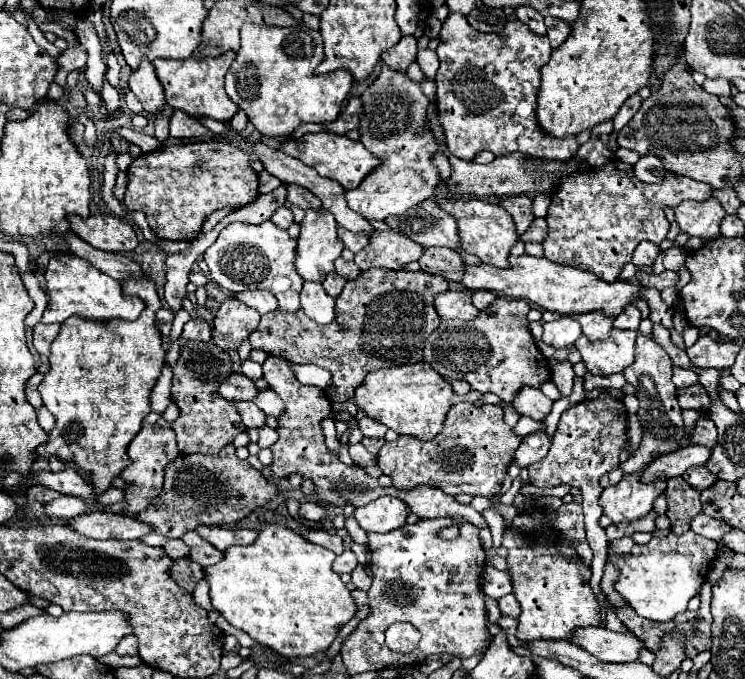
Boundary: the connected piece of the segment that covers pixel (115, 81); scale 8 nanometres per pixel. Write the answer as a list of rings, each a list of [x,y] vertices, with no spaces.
[[[106,36],[106,47],[108,49],[107,63],[109,65],[109,69],[107,72],[107,80],[118,92],[120,92],[121,91],[119,81],[120,65],[118,64],[118,61],[114,53],[112,53],[112,44],[110,43],[107,36]]]

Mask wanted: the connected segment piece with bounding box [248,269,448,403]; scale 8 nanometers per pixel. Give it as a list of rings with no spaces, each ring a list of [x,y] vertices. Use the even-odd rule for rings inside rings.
[[[366,269],[354,281],[348,281],[336,299],[336,321],[318,325],[302,311],[280,313],[270,311],[262,315],[258,329],[250,335],[252,349],[262,349],[268,355],[282,357],[292,363],[312,363],[332,373],[334,401],[348,401],[354,389],[364,381],[366,373],[422,361],[424,339],[438,329],[440,317],[434,311],[434,297],[448,289],[448,281],[426,271],[390,271]]]

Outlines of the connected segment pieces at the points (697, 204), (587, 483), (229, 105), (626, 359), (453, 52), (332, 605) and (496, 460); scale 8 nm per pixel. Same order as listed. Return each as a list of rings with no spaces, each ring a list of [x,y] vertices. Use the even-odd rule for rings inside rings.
[[[682,201],[676,209],[676,223],[682,233],[688,237],[698,237],[704,241],[718,239],[720,223],[726,217],[726,211],[718,205],[718,201]]]
[[[608,395],[606,399],[584,399],[572,407],[568,407],[558,423],[558,429],[554,431],[552,437],[552,447],[548,451],[548,455],[530,465],[530,483],[536,487],[556,487],[556,485],[570,485],[570,487],[580,487],[582,491],[582,508],[584,514],[584,525],[586,531],[586,541],[594,551],[594,559],[592,559],[592,579],[590,579],[590,587],[596,593],[598,599],[598,607],[600,607],[600,621],[602,627],[606,625],[606,595],[600,589],[600,579],[602,579],[602,571],[604,571],[604,563],[608,561],[608,539],[604,529],[598,525],[598,519],[602,517],[602,507],[600,507],[599,497],[602,493],[600,487],[600,477],[606,475],[612,469],[618,469],[620,461],[618,455],[626,445],[626,421],[628,421],[628,413],[626,407],[620,399],[614,399]]]
[[[228,51],[220,57],[206,57],[206,59],[184,59],[184,61],[178,61],[178,59],[158,59],[158,61],[152,61],[154,67],[156,67],[156,75],[164,87],[164,95],[166,95],[166,103],[170,107],[176,107],[176,109],[182,109],[186,111],[188,115],[200,119],[200,117],[210,117],[210,119],[216,119],[216,121],[230,121],[236,111],[238,111],[238,105],[234,105],[228,95],[224,93],[224,75],[230,67],[230,63],[234,61],[236,53]]]
[[[614,329],[606,341],[588,341],[584,335],[574,343],[586,369],[592,375],[622,373],[634,363],[634,345],[638,331]]]
[[[450,13],[440,31],[438,43],[440,69],[436,73],[436,107],[438,119],[444,129],[444,139],[452,155],[464,161],[472,161],[480,151],[492,151],[496,157],[502,153],[526,153],[528,157],[538,157],[538,161],[568,161],[574,157],[578,143],[574,137],[550,139],[536,123],[536,93],[540,85],[540,67],[550,59],[552,47],[548,37],[540,37],[526,29],[522,21],[510,21],[500,33],[480,33],[472,29],[464,15]],[[526,101],[526,115],[518,113],[518,105]]]
[[[264,523],[254,543],[226,549],[222,561],[204,569],[204,579],[210,585],[212,607],[224,615],[230,625],[246,631],[256,643],[270,647],[274,653],[284,657],[308,657],[326,651],[336,639],[340,627],[356,613],[350,591],[332,571],[334,557],[336,555],[328,549],[312,545],[302,535],[284,525]]]
[[[460,401],[450,407],[444,421],[444,431],[438,433],[432,441],[420,441],[418,437],[412,437],[412,435],[400,435],[398,441],[384,443],[384,447],[378,453],[378,467],[382,469],[384,475],[392,477],[392,485],[396,489],[412,489],[416,485],[430,485],[430,487],[442,489],[448,495],[468,493],[468,495],[494,497],[500,493],[506,469],[514,461],[514,451],[518,449],[520,441],[522,437],[518,437],[512,431],[512,427],[506,425],[504,411],[498,405],[476,407],[472,403]]]

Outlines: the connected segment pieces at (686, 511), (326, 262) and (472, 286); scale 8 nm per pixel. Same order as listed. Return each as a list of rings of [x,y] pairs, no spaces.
[[[682,477],[668,479],[666,487],[666,499],[668,499],[668,519],[670,519],[670,531],[674,535],[682,535],[690,529],[690,521],[702,511],[700,505],[700,493],[686,485]]]
[[[306,209],[294,259],[294,267],[304,281],[322,283],[326,273],[334,271],[334,261],[344,249],[336,237],[336,227],[338,223],[330,211]]]
[[[510,255],[510,267],[508,269],[498,269],[492,265],[478,265],[470,267],[466,265],[464,273],[464,287],[470,291],[494,291],[506,297],[514,299],[524,299],[540,309],[554,311],[560,315],[580,315],[580,313],[590,313],[590,311],[604,311],[606,315],[620,315],[628,305],[634,303],[634,299],[640,299],[640,287],[630,283],[630,281],[602,281],[600,277],[594,277],[594,273],[568,267],[568,265],[558,265],[548,261],[546,257],[532,257],[532,255],[522,255],[522,257],[512,257]]]

